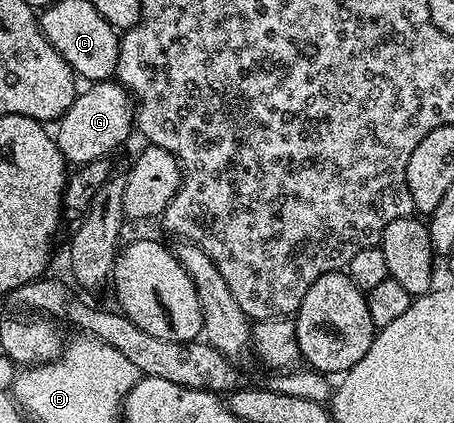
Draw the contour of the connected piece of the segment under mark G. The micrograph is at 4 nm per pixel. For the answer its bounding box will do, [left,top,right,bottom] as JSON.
[55,80,135,164]

